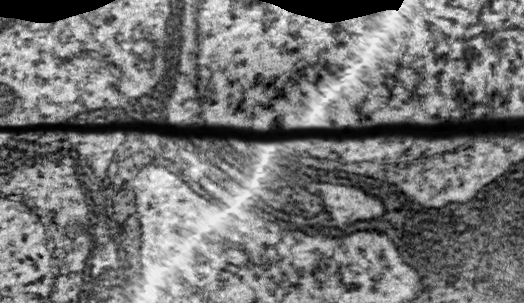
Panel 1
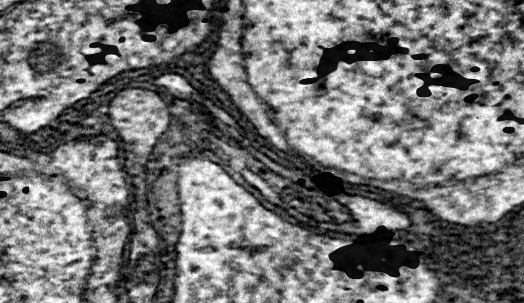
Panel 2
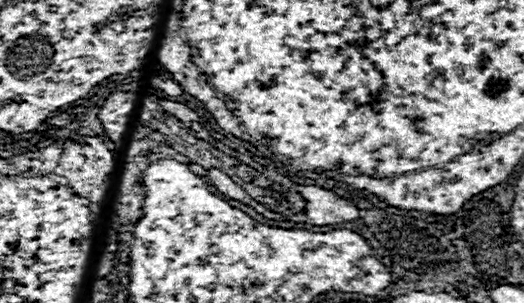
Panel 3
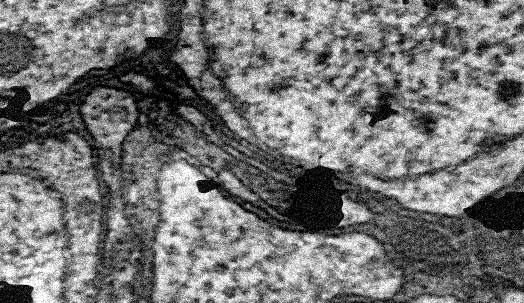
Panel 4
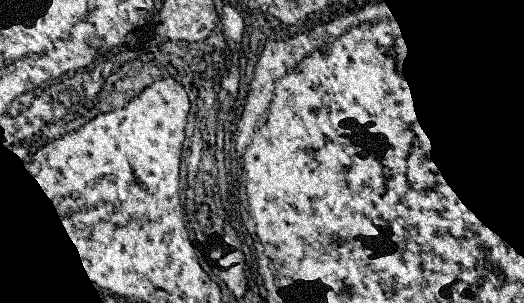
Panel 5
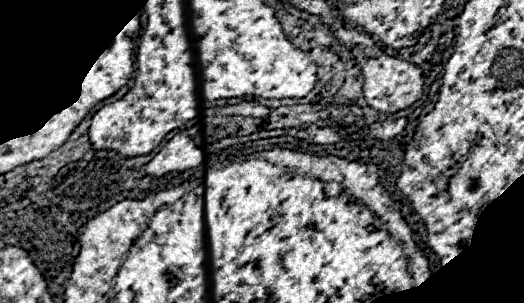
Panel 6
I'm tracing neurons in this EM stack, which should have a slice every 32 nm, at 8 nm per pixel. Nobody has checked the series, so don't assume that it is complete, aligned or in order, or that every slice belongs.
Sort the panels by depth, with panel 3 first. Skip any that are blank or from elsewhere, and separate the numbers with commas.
3, 4, 6, 5, 2, 1

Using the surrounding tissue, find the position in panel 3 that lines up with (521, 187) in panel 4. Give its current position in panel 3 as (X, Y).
(512, 185)

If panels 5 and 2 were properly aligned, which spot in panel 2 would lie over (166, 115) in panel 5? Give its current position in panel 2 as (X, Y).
(214, 190)

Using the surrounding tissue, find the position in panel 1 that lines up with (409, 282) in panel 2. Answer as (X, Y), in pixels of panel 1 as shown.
(384, 279)

